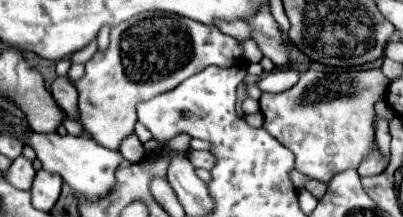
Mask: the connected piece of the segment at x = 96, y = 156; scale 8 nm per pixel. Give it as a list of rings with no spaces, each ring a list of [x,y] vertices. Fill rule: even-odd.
[[[31,131],[31,135],[27,135],[25,145],[35,149],[37,159],[43,163],[43,169],[59,173],[63,177],[63,181],[75,189],[77,195],[81,195],[89,201],[97,201],[111,191],[111,187],[115,183],[115,169],[123,163],[123,155],[119,151],[101,147],[89,135],[61,137],[57,133],[55,135],[39,135],[39,133]]]

